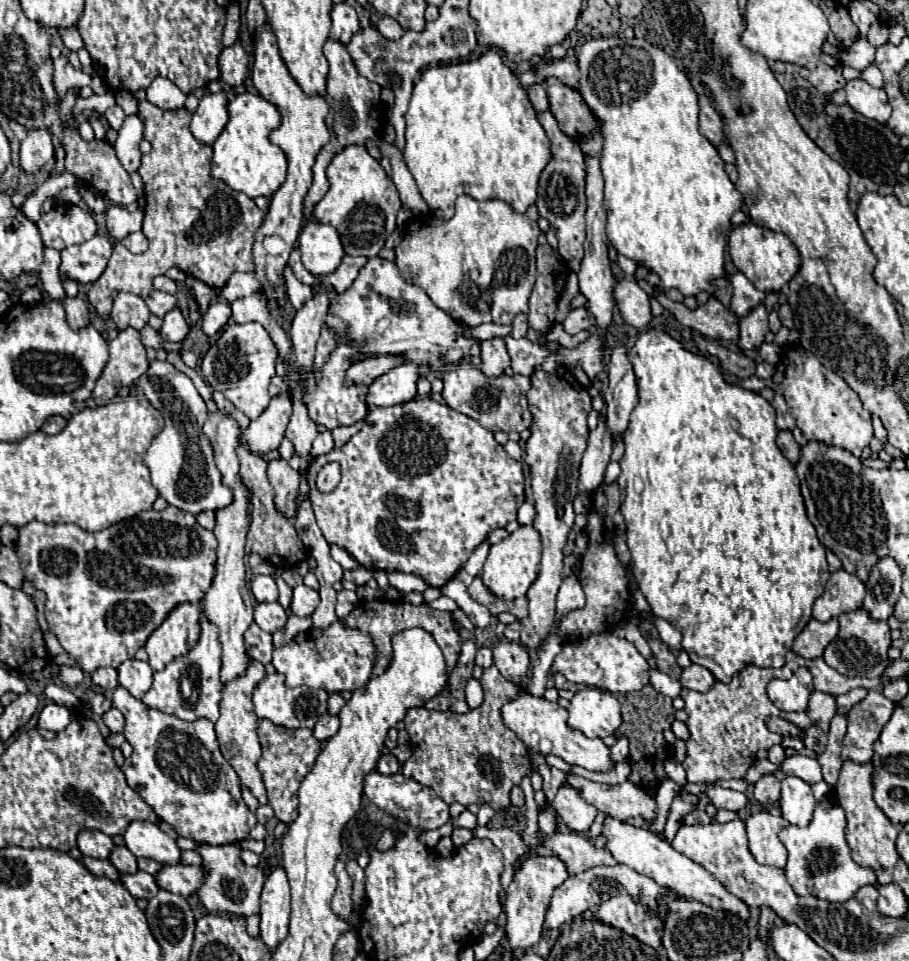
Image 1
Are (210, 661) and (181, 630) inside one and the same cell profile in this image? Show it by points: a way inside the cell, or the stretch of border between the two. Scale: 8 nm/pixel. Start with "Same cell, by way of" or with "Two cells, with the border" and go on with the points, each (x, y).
Two cells, with the border (155, 671), (165, 670), (165, 667), (172, 660), (188, 655), (188, 652), (191, 652), (191, 649), (196, 647), (201, 636), (201, 619), (204, 618)

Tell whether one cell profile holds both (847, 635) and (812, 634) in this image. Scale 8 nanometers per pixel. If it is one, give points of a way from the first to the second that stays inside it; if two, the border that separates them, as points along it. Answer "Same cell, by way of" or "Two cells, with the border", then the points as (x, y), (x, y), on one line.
Two cells, with the border (822, 657), (824, 650), (826, 649), (826, 646), (828, 646), (828, 644), (830, 644), (832, 640), (835, 640), (836, 636), (838, 635), (838, 619)

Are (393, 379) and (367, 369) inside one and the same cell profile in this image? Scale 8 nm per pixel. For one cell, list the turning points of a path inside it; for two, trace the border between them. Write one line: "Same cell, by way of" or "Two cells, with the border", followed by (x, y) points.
Two cells, with the border (368, 385), (370, 385), (378, 376), (382, 376), (382, 374), (388, 372), (388, 370), (396, 368), (396, 366), (401, 366), (405, 363)

